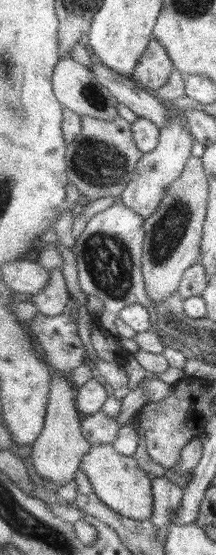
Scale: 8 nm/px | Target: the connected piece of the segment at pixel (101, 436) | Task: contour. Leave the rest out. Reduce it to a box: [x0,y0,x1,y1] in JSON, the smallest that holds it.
[81,410,120,445]

